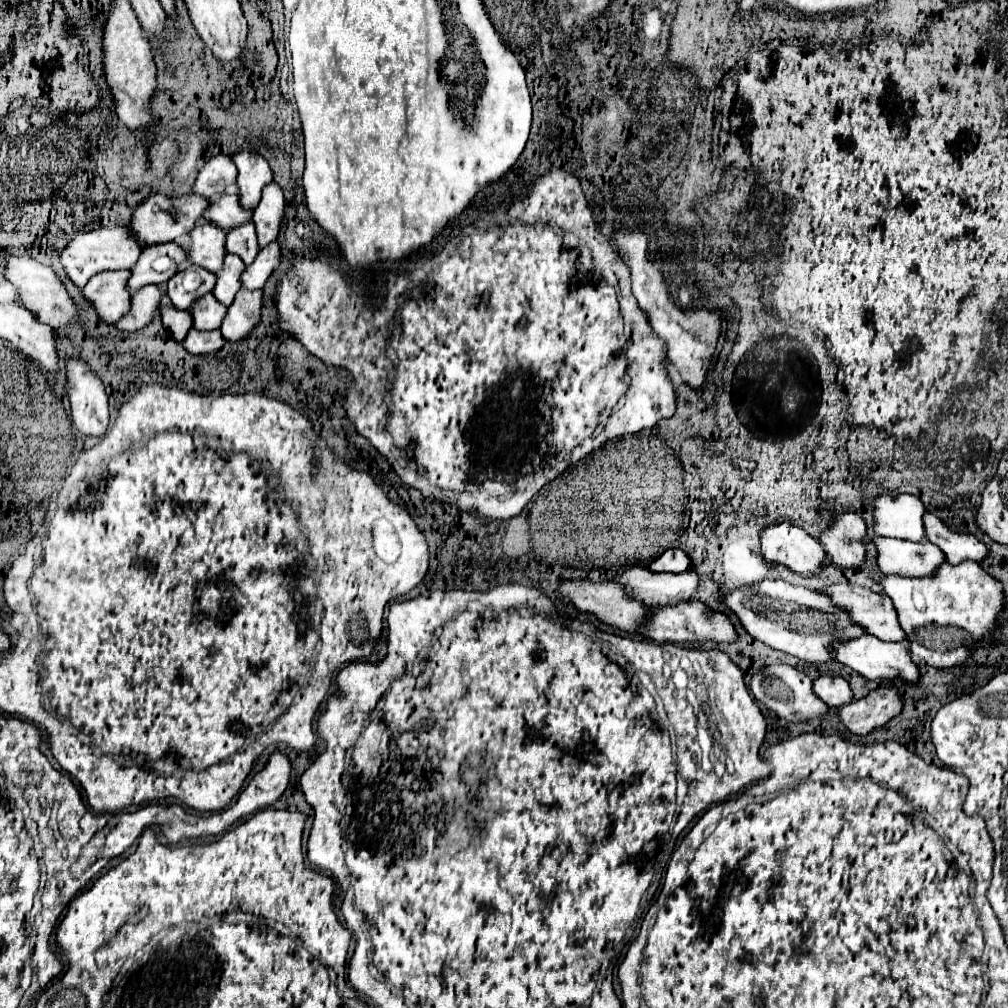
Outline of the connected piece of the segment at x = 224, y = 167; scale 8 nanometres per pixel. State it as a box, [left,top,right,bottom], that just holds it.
[192,154,238,200]

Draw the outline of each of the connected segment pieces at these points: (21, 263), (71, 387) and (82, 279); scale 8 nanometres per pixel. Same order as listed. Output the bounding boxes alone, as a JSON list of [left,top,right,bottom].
[[4,256,76,328],[66,356,108,436],[60,226,142,288]]

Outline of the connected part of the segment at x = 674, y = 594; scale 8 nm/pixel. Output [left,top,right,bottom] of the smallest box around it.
[614,568,698,606]

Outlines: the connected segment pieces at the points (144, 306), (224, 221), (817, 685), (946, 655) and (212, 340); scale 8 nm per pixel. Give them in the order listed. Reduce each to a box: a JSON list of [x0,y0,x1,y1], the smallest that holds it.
[[114,286,166,332],[202,194,252,230],[812,676,852,708],[876,560,1002,668],[182,330,226,354]]

